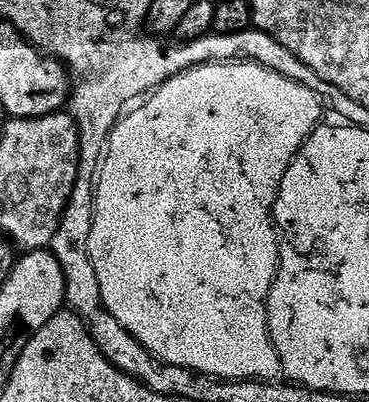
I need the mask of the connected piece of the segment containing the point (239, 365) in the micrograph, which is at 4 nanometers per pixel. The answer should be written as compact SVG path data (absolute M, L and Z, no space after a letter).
M249 61L213 63L188 68L174 74L162 86L157 97L145 100L135 111L127 111L106 143L104 158L96 176L94 197L94 220L90 234L90 260L100 285L100 297L106 311L120 321L120 325L144 349L148 349L155 360L167 367L183 367L198 371L216 379L257 379L274 381L282 375L280 357L270 340L266 327L266 299L278 272L280 254L280 232L274 221L274 202L278 187L284 181L284 173L292 165L296 153L308 141L308 137L323 122L324 104L312 89L276 73L270 67Z

